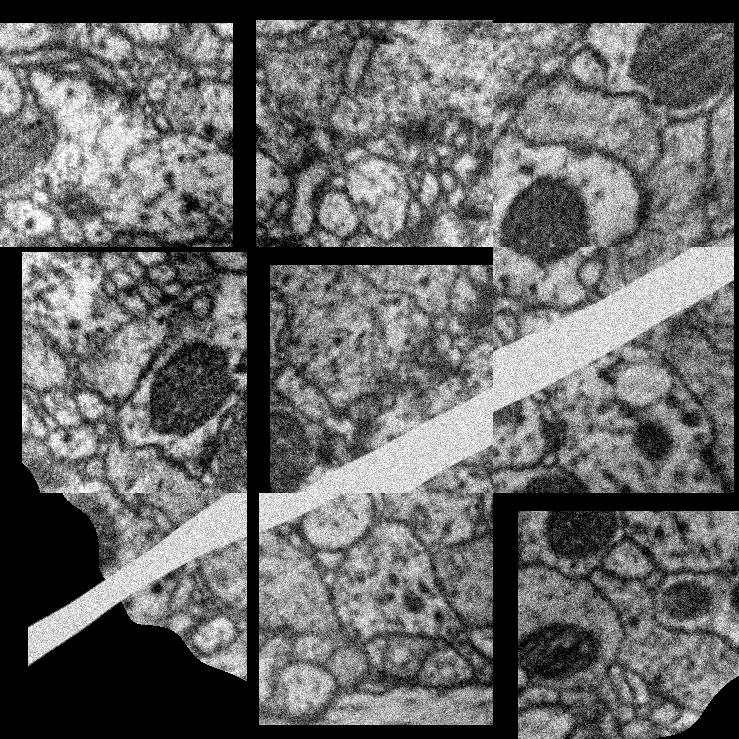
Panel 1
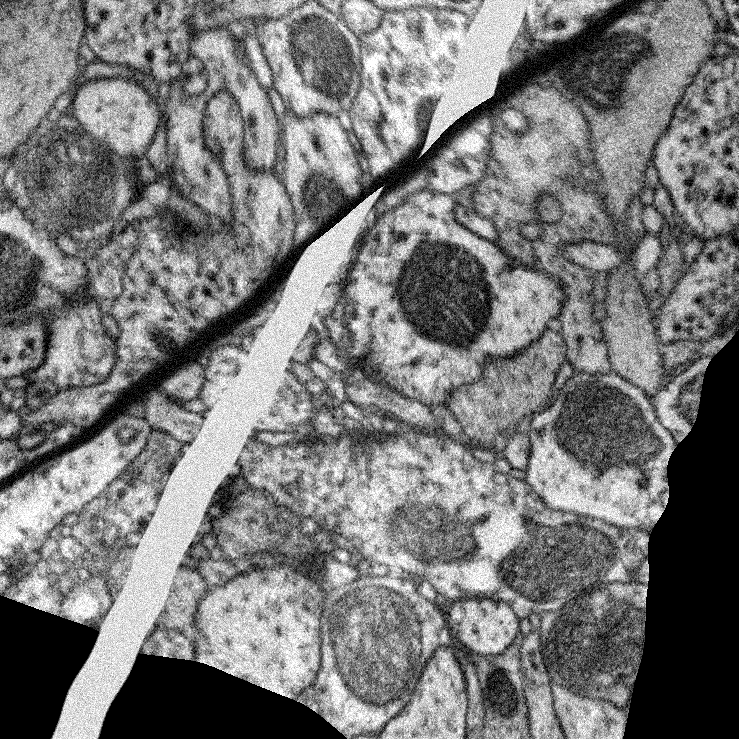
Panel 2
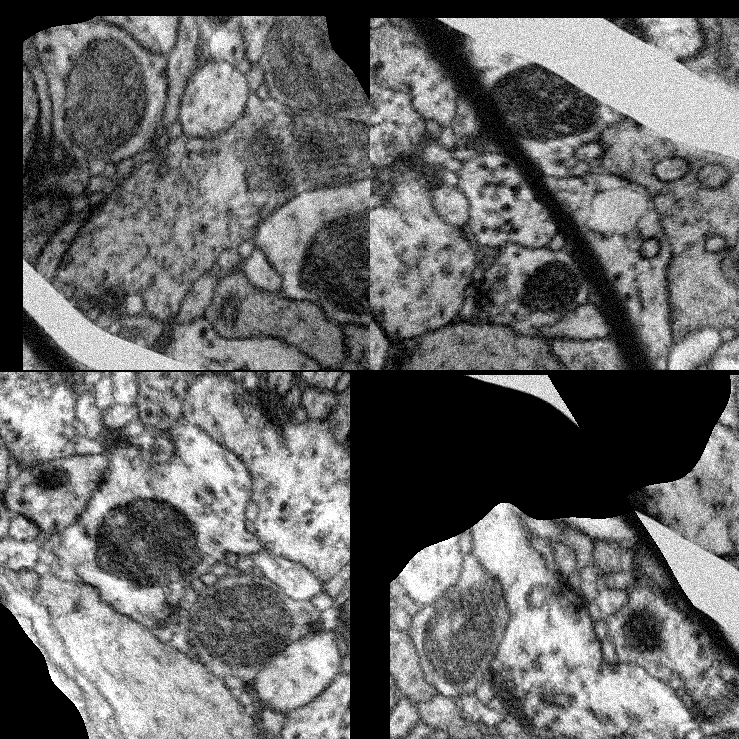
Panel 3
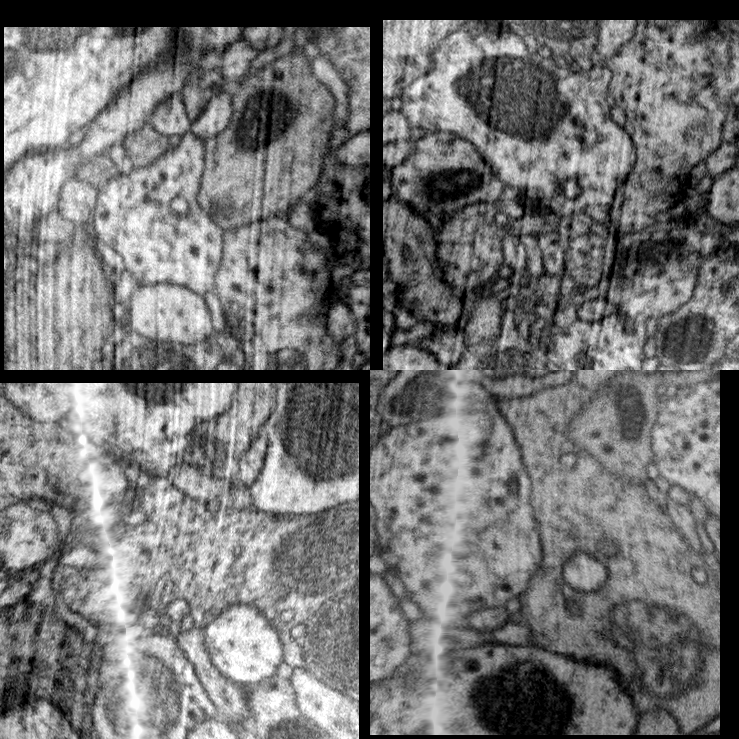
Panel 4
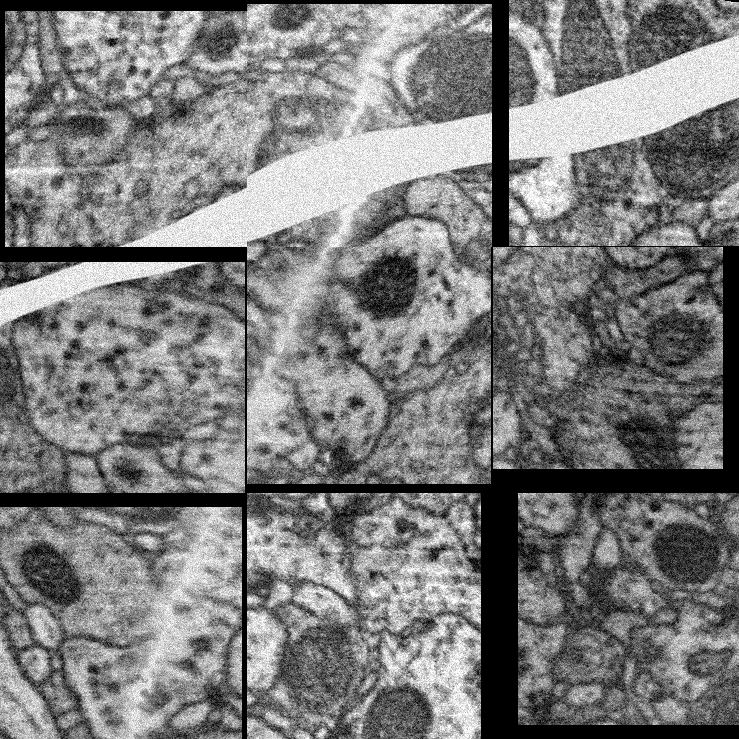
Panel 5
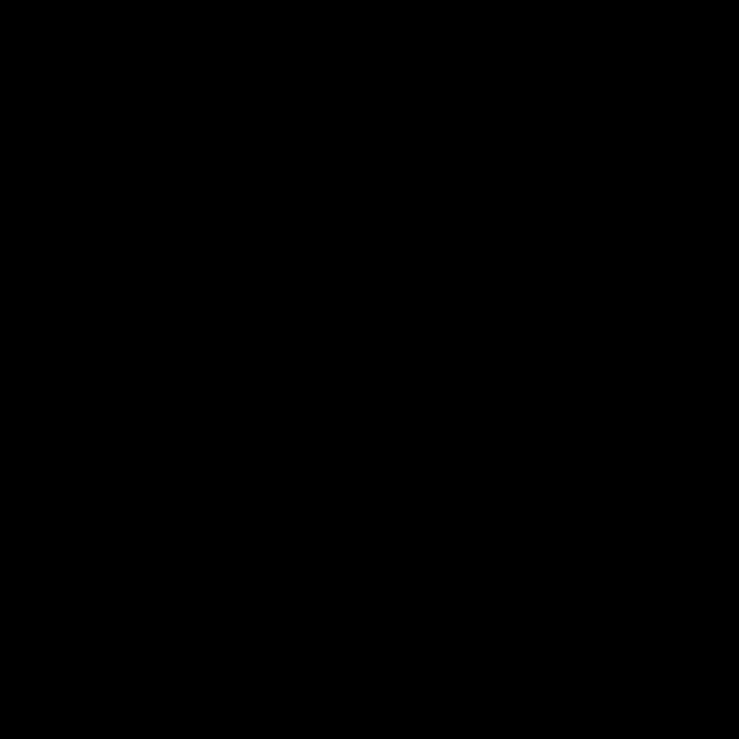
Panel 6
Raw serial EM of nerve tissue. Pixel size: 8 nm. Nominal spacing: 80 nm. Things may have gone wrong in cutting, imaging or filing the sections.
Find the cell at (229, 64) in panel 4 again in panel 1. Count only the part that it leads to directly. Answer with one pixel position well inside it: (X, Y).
(533, 695)

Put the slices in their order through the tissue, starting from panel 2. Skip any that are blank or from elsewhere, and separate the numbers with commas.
2, 1, 3, 4, 5

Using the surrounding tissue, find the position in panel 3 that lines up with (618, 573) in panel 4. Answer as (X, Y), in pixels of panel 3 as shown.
(704, 156)

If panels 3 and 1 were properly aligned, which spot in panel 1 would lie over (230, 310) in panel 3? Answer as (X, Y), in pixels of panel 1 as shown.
(547, 112)

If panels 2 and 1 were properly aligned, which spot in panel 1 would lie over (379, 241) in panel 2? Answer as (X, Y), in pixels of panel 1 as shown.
(508, 287)

